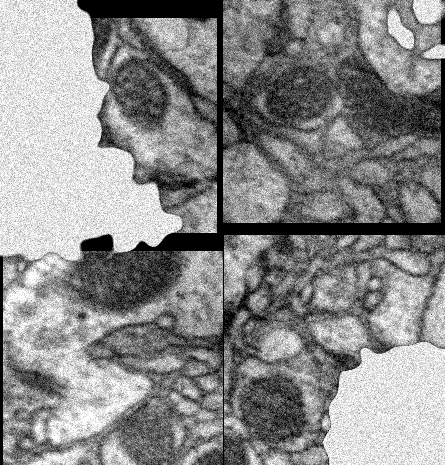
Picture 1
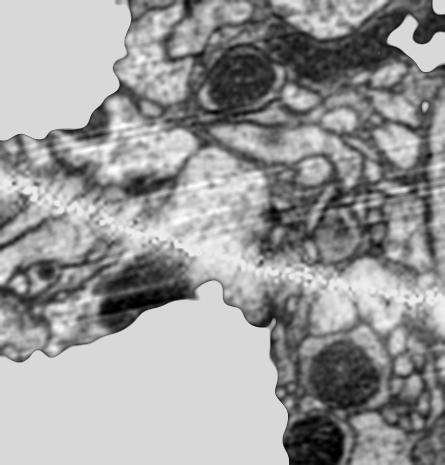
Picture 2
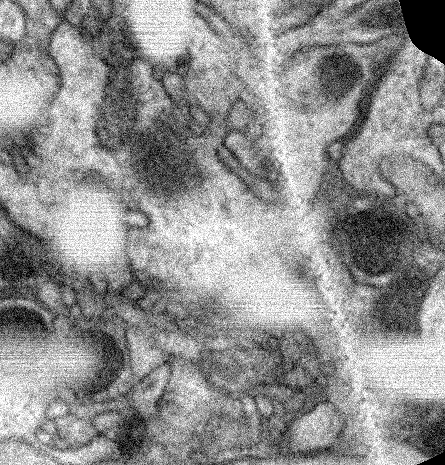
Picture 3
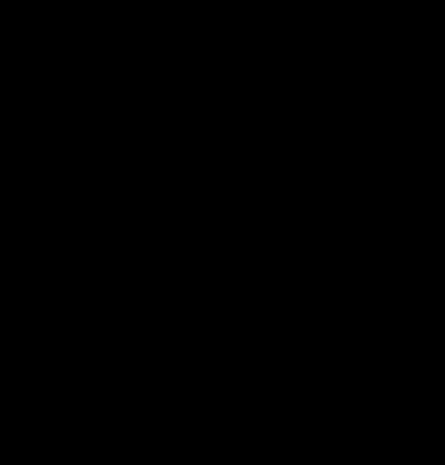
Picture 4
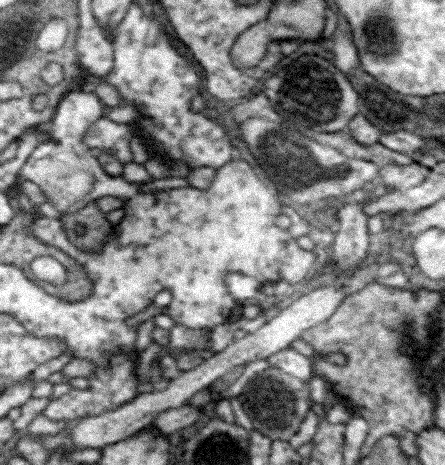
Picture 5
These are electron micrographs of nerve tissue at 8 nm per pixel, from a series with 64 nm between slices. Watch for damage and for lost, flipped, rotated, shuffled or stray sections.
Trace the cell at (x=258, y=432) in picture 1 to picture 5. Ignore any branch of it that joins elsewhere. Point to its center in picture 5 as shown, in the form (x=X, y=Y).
(x=277, y=403)

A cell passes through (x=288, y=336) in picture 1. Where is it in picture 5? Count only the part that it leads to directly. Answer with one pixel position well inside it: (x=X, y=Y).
(x=297, y=365)

